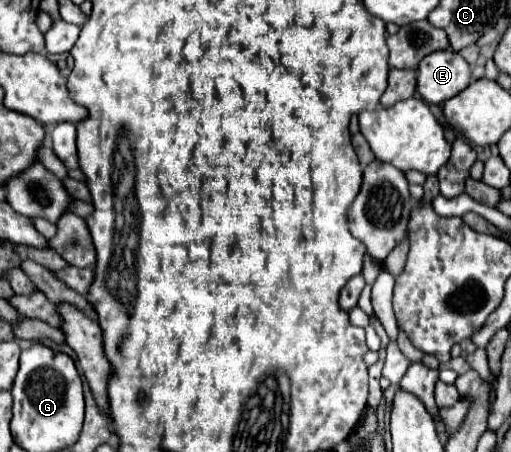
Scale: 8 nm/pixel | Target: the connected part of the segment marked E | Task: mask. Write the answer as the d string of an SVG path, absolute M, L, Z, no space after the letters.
M454 51L430 53L418 65L418 93L426 103L440 105L466 89L468 83L468 63Z

